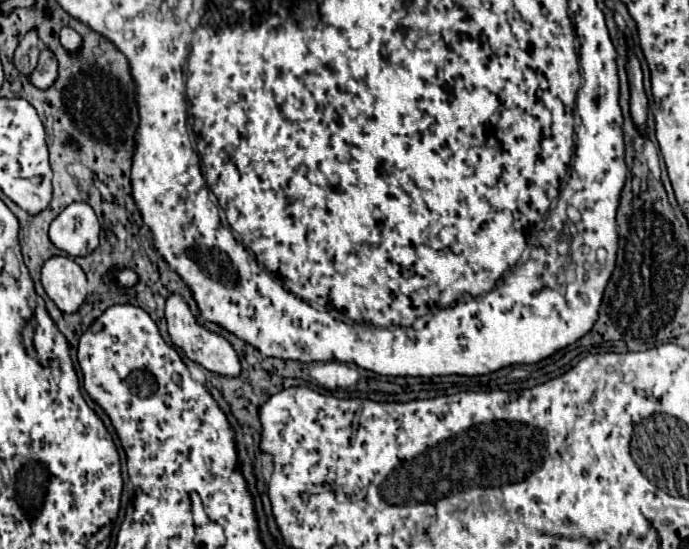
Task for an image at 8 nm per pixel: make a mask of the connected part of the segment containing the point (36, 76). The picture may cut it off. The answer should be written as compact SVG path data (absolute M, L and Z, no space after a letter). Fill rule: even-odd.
M41 49L41 57L39 57L39 65L37 69L29 75L29 81L39 87L39 89L47 89L53 85L53 81L57 79L57 59L49 49Z

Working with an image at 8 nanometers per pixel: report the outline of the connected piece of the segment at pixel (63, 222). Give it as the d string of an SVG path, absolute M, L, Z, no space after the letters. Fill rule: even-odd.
M75 201L67 205L49 225L51 243L73 257L93 253L99 245L99 221L91 205Z

